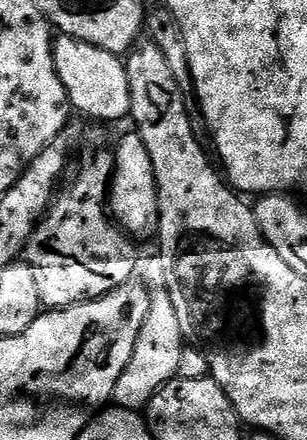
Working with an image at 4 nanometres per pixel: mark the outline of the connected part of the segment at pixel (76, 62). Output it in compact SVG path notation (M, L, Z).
M60 35L54 41L55 69L67 91L67 103L91 120L124 120L131 115L131 87L127 77L127 65L116 53L101 50L92 44L81 42L72 36Z

